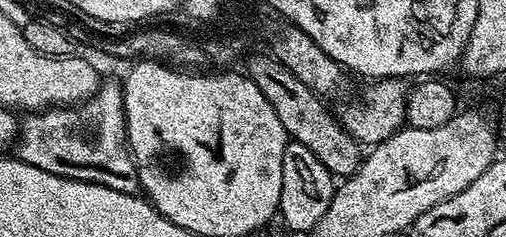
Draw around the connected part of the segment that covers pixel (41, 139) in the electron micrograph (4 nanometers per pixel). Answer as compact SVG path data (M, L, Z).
M103 83L96 93L82 104L76 104L74 107L46 108L24 117L27 118L24 121L22 118L17 129L18 160L29 163L33 167L41 167L41 171L49 171L58 177L88 181L122 193L140 192L139 167L132 154L131 144L127 141L127 115L122 84Z

